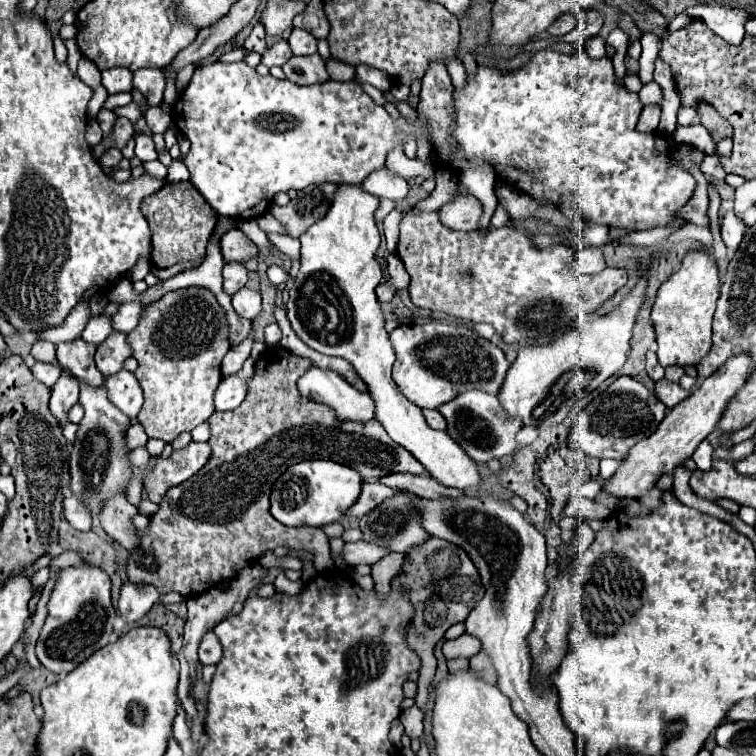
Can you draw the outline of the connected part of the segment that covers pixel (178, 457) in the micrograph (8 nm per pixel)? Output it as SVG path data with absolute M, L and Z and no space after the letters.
M190 442L182 450L174 450L168 458L160 458L144 480L144 490L150 502L160 502L166 490L192 478L210 460L208 442Z

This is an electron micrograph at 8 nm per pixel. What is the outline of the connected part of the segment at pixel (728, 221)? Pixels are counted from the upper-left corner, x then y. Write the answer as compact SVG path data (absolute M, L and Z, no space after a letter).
M728 212L724 214L724 220L722 220L722 226L720 226L720 232L722 232L722 238L724 238L724 244L727 249L728 258L732 258L738 251L739 245L742 241L742 222L736 214Z

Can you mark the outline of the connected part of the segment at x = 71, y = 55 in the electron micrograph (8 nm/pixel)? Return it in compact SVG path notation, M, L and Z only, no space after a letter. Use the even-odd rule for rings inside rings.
M74 38L72 40L64 40L64 46L68 48L68 66L72 68L72 72L76 72L76 62L80 60L82 52L78 50L78 44L76 44Z

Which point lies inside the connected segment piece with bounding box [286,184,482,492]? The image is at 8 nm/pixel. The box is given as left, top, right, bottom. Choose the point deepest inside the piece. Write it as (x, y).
(332, 306)

